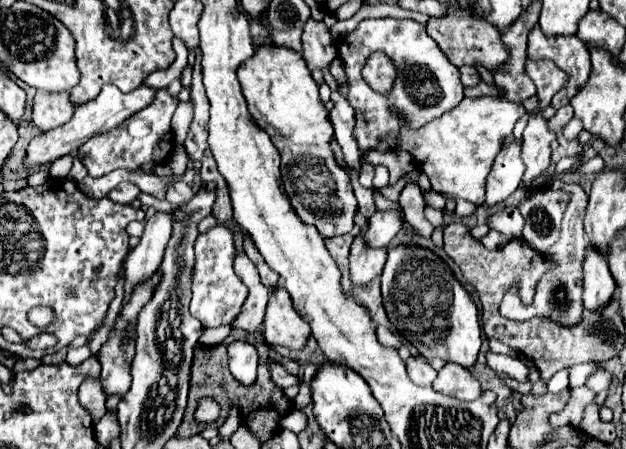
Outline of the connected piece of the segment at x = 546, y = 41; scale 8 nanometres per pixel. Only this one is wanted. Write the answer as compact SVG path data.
M535 24L529 32L527 54L531 58L549 58L567 74L565 86L551 100L553 108L569 104L571 96L587 82L591 70L589 50L577 36L547 36L539 24Z

